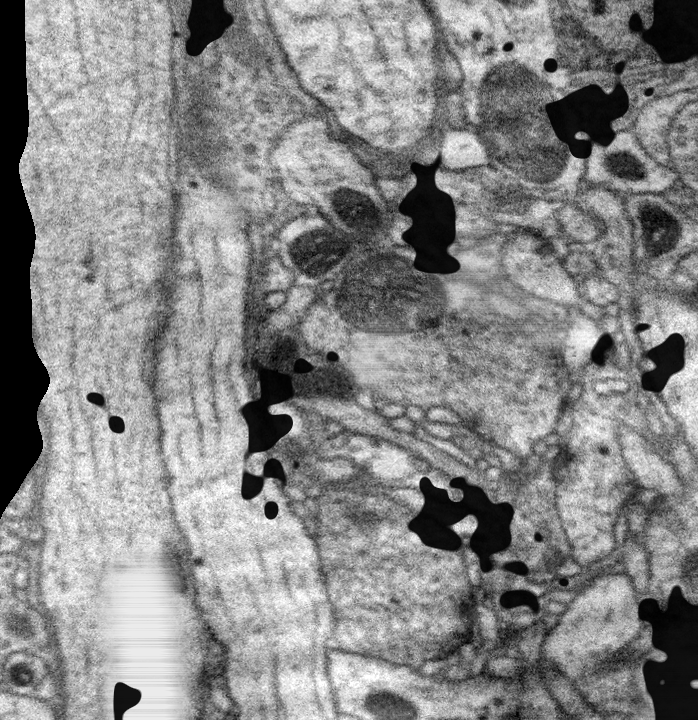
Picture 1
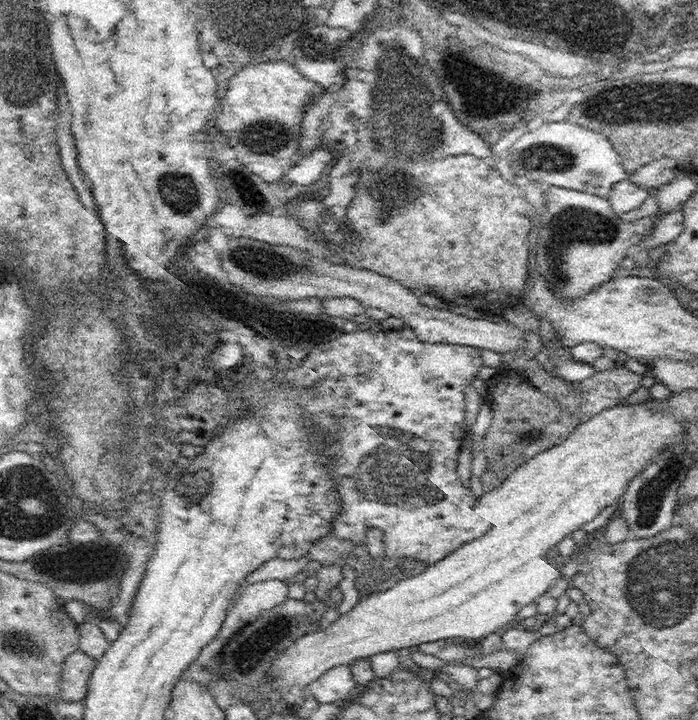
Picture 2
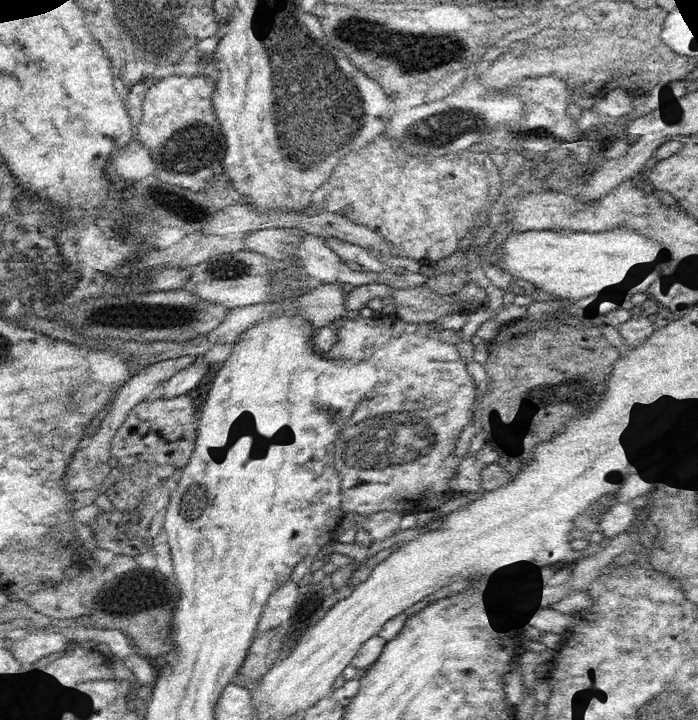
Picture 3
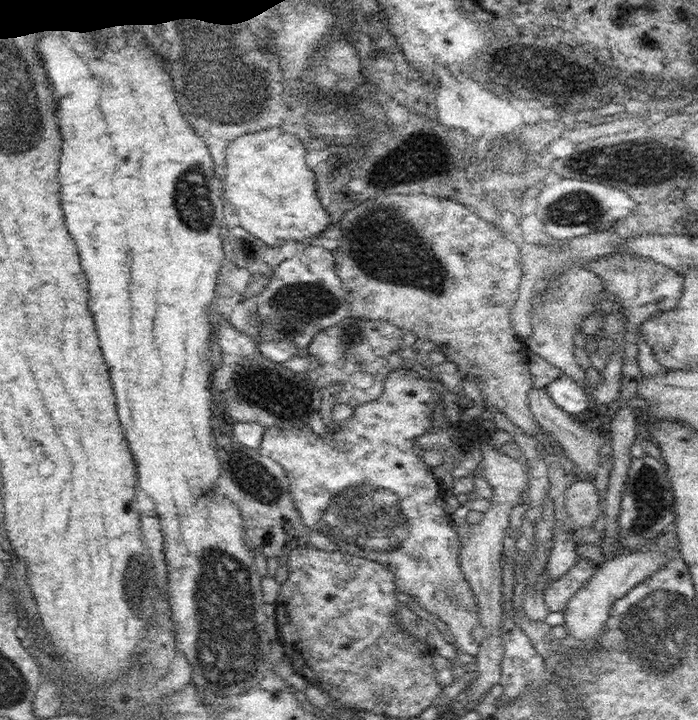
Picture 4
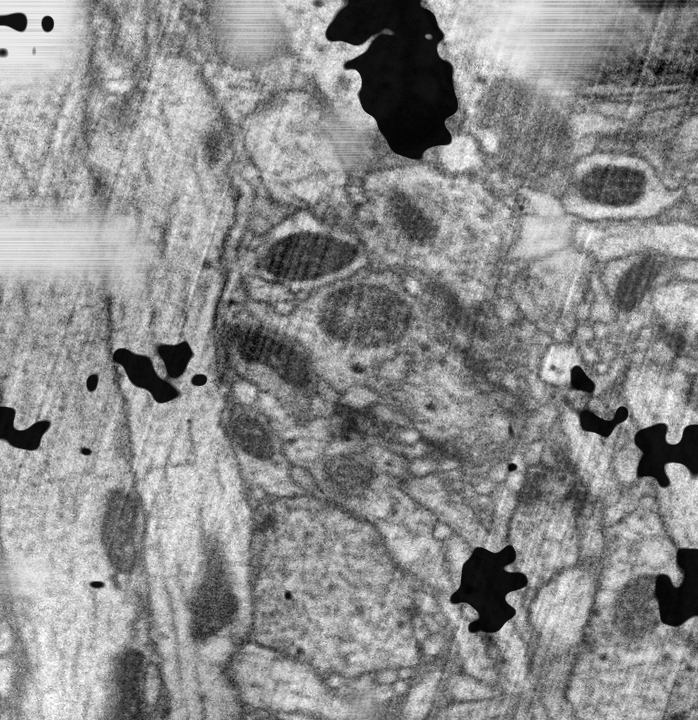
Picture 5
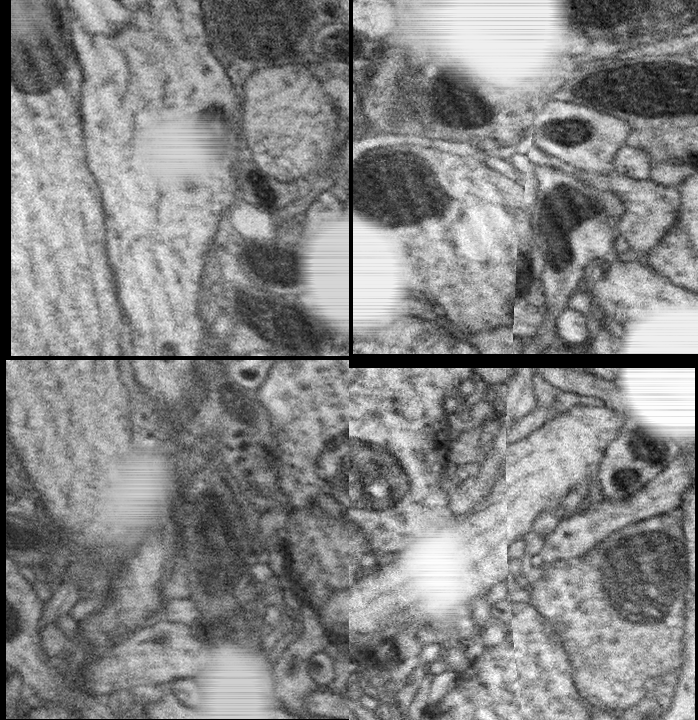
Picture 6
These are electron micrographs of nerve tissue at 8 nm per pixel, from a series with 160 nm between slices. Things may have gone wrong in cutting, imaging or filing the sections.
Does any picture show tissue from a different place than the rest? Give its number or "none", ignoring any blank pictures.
none

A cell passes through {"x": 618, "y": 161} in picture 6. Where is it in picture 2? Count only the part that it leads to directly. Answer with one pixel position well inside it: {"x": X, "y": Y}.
{"x": 656, "y": 174}

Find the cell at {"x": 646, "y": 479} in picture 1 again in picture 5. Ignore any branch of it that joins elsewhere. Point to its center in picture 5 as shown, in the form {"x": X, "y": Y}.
{"x": 587, "y": 452}

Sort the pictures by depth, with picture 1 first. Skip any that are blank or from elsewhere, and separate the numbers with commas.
1, 5, 4, 6, 2, 3

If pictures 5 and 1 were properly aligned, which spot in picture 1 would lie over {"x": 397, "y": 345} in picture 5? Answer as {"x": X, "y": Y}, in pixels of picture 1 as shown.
{"x": 430, "y": 327}

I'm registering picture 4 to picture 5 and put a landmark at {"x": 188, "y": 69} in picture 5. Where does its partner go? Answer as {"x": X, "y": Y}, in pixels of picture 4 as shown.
{"x": 160, "y": 128}

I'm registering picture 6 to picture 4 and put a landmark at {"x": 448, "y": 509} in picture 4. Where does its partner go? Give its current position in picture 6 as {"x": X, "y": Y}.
{"x": 436, "y": 471}

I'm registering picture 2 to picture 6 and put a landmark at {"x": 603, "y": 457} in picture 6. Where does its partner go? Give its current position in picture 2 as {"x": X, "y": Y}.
{"x": 621, "y": 463}

